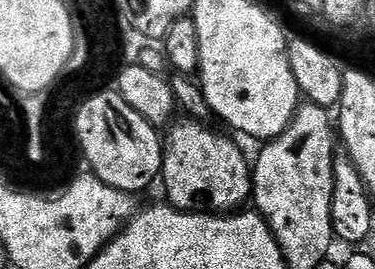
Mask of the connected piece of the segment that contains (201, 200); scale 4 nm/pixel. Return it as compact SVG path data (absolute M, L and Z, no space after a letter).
M189 118L180 120L165 133L162 150L160 184L166 187L165 199L170 207L207 214L230 214L241 209L254 190L252 164L249 159L246 161L241 146L206 128L210 126L205 123Z

